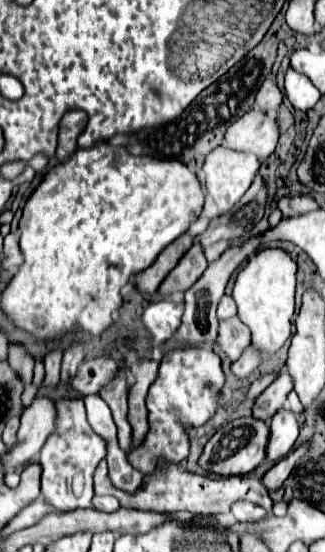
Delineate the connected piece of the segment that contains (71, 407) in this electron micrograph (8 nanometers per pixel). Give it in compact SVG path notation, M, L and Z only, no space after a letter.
M61 399L57 401L57 421L55 421L55 431L49 435L49 439L45 441L43 449L41 449L41 457L39 457L39 465L43 469L41 473L41 493L45 503L51 509L57 511L69 511L69 507L73 509L95 509L93 507L93 471L97 469L99 461L105 457L105 441L89 427L87 417L85 417L85 407L81 399Z

